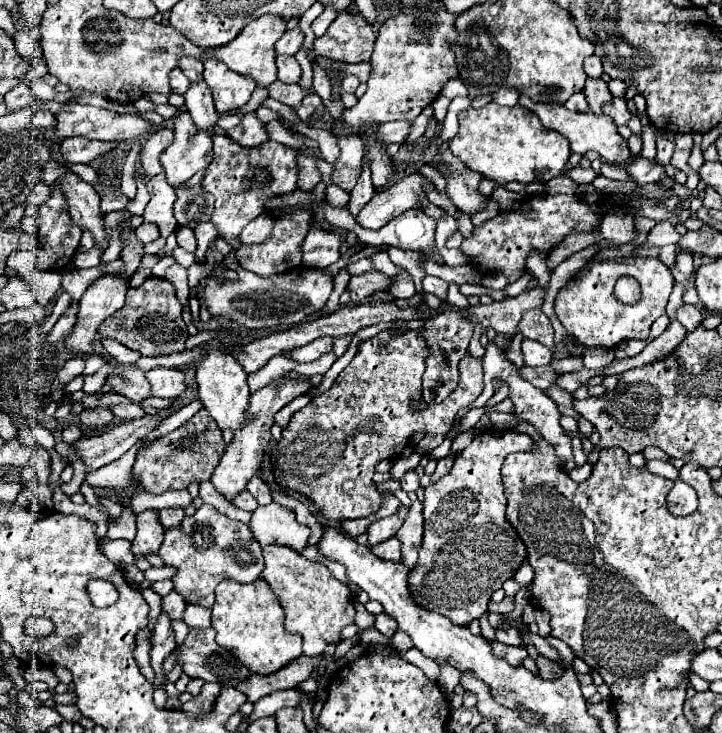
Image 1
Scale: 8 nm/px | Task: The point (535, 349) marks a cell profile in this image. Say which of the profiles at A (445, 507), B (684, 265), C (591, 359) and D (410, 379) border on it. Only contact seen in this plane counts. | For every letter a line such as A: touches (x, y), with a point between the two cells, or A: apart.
A: apart
B: apart
C: apart
D: apart

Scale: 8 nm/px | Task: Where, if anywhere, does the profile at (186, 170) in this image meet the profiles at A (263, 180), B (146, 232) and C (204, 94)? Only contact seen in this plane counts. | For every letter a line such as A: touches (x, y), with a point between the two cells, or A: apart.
A: touches (212, 151)
B: apart
C: touches (194, 122)

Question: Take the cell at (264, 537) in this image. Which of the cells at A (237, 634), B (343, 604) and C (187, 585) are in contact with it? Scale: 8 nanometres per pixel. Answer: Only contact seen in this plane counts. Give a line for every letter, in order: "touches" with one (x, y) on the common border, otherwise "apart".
A: apart
B: touches (284, 546)
C: touches (254, 536)

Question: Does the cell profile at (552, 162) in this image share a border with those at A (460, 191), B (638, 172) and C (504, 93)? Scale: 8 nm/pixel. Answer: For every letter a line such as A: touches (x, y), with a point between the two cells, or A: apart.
A: touches (474, 171)
B: apart
C: touches (504, 105)

